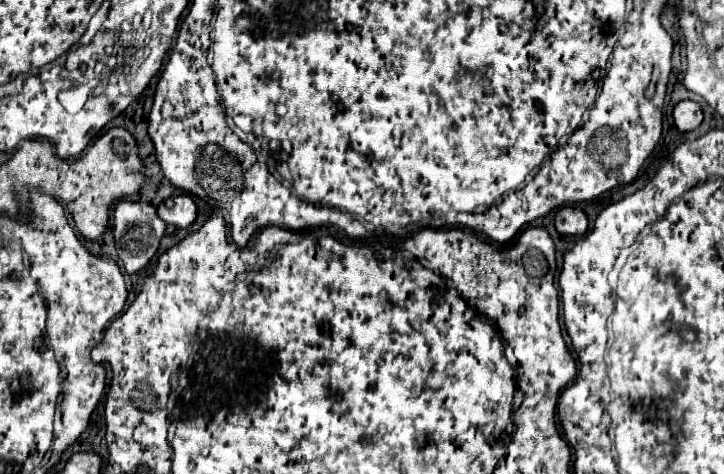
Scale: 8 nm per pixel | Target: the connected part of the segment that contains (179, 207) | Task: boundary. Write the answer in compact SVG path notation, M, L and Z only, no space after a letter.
M177 195L177 197L165 199L157 207L157 215L165 223L187 229L197 219L197 207L195 207L195 203L193 203L193 199L189 195Z

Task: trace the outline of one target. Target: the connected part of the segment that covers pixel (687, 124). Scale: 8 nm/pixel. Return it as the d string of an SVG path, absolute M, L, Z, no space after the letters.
M679 101L673 109L673 119L679 131L693 131L701 125L703 113L695 101Z

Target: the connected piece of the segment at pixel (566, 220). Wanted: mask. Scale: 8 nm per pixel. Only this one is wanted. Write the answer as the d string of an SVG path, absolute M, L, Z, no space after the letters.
M563 207L555 215L555 229L561 235L581 235L587 231L587 217L581 209Z

